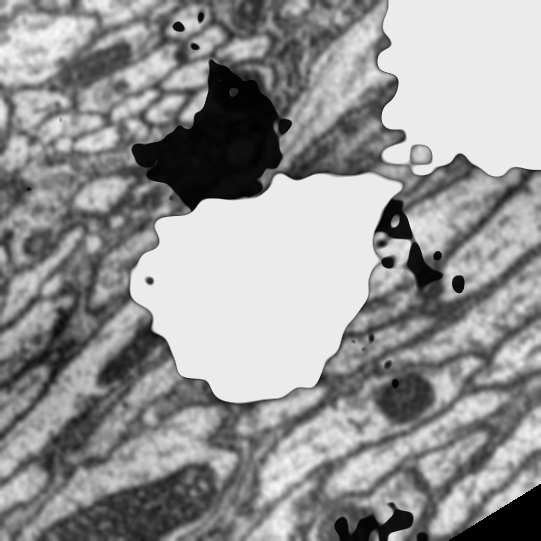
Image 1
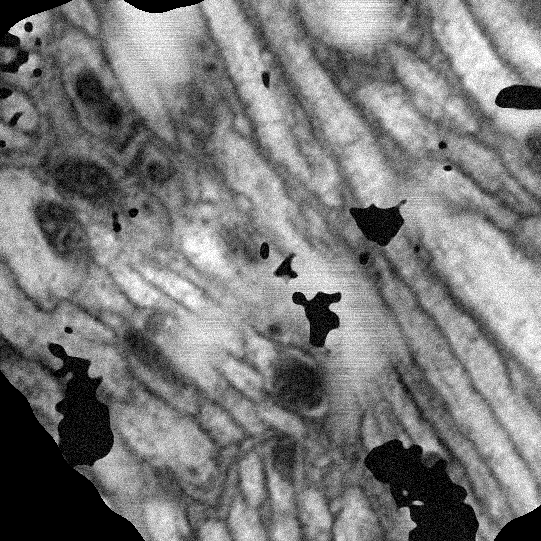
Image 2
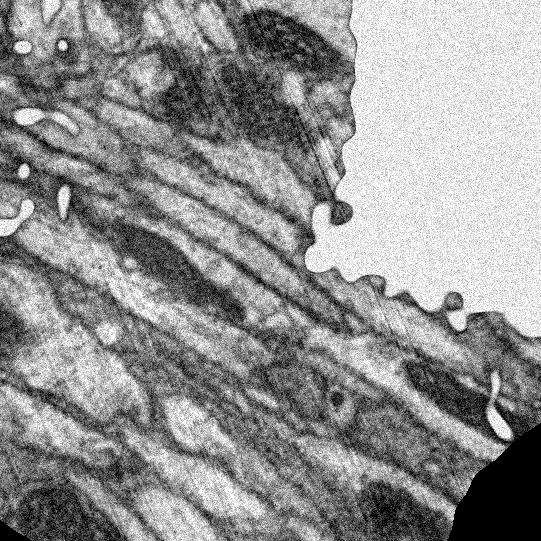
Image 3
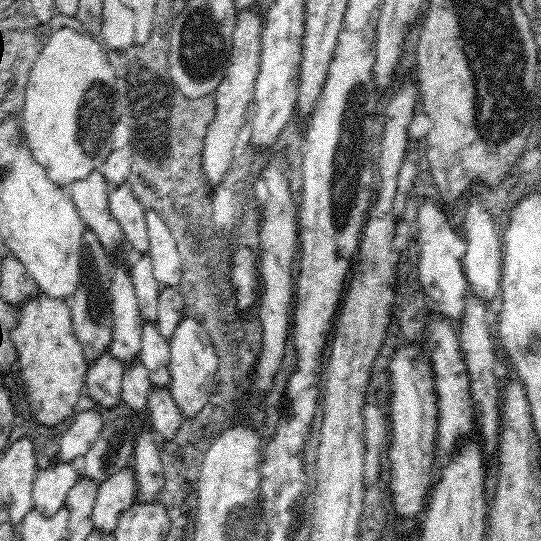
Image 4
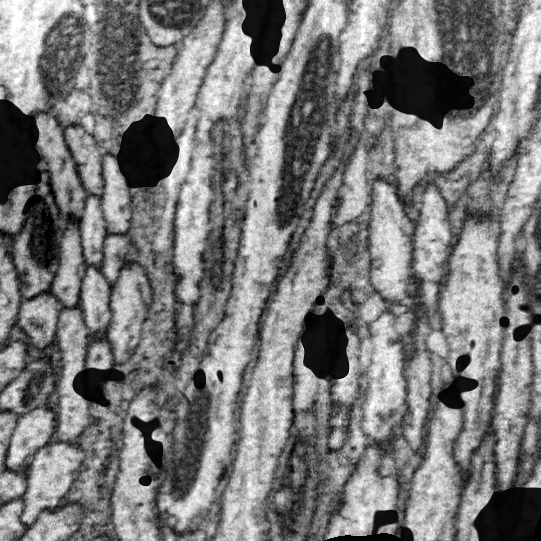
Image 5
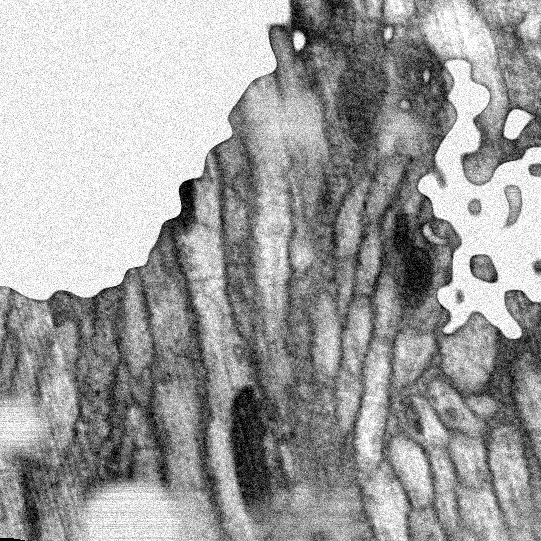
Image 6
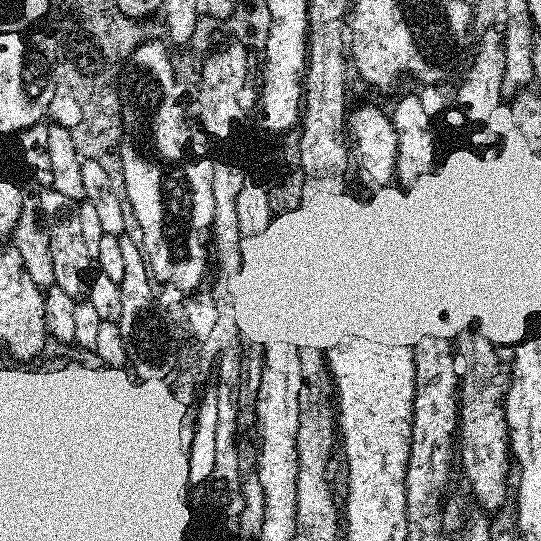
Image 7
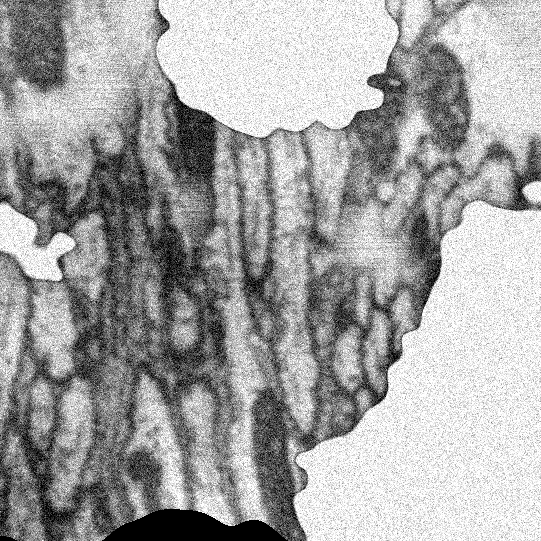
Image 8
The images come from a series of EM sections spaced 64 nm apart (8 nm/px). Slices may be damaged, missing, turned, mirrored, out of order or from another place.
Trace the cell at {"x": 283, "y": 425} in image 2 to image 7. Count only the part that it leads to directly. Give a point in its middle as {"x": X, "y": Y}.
{"x": 109, "y": 348}

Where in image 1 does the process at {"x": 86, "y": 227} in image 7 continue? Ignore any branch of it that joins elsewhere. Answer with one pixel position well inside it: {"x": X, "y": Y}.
{"x": 132, "y": 105}

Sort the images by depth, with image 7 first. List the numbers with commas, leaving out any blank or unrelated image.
7, 2, 1, 4, 5, 6, 8, 3

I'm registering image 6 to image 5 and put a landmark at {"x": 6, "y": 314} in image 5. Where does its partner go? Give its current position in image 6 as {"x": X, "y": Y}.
{"x": 446, "y": 342}

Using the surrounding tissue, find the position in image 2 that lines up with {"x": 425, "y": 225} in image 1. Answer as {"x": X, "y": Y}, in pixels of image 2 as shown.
{"x": 520, "y": 319}

